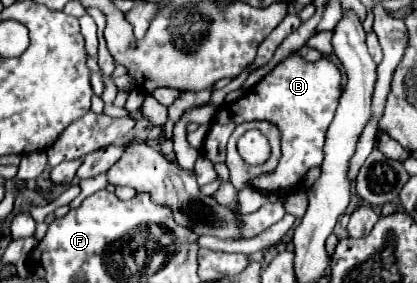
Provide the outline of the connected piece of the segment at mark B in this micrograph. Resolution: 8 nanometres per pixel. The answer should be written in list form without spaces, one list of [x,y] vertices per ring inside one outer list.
[[[290,56],[284,62],[280,62],[272,72],[268,72],[252,90],[248,90],[242,100],[232,104],[224,102],[218,108],[202,150],[212,162],[224,162],[226,142],[238,124],[250,120],[268,120],[276,124],[284,136],[284,154],[280,158],[276,172],[266,178],[256,178],[254,186],[262,192],[286,194],[300,184],[302,176],[312,166],[322,164],[324,136],[334,118],[340,94],[342,94],[340,70],[334,62],[326,58],[318,62],[306,62],[298,56]]]

